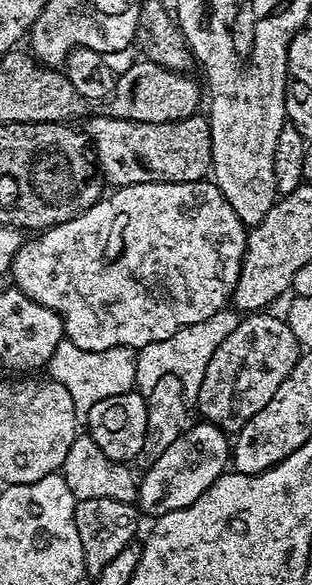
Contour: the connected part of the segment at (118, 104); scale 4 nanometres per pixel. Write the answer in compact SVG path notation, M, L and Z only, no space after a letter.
M147 61L133 62L130 69L119 72L116 81L116 91L110 98L112 105L111 114L118 119L129 119L130 121L138 121L139 123L169 123L174 120L188 119L189 116L195 114L199 110L200 95L202 103L202 91L200 91L191 76L162 69L161 66L154 65Z

